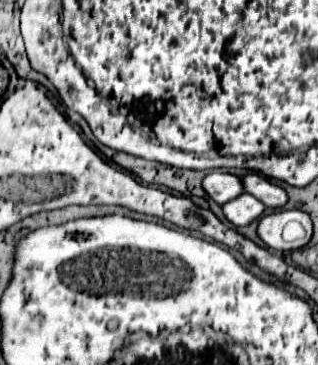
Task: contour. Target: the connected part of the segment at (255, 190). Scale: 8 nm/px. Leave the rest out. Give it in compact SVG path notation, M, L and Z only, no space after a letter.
M248 173L242 177L242 185L244 185L244 191L254 195L258 201L262 201L266 207L284 207L286 201L288 201L288 195L282 187L278 187L276 183L268 181L266 177L262 175L256 175L256 173Z

